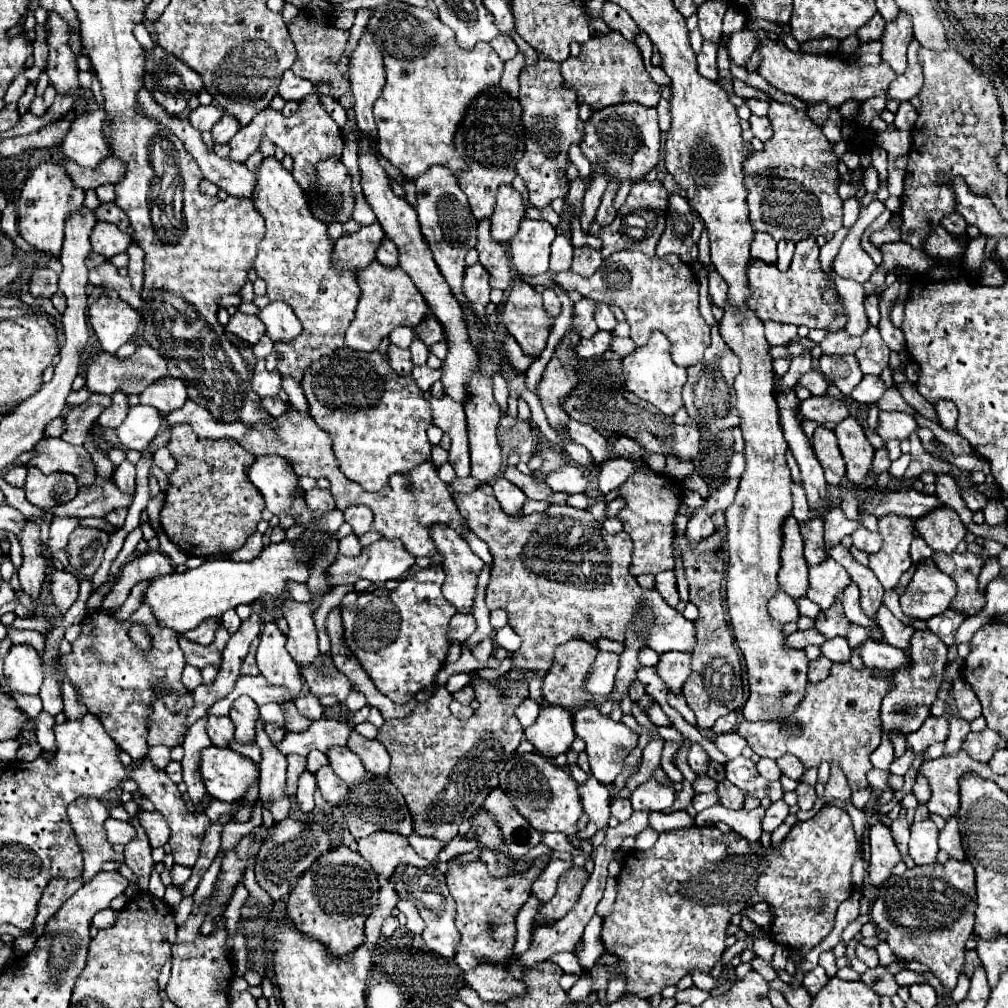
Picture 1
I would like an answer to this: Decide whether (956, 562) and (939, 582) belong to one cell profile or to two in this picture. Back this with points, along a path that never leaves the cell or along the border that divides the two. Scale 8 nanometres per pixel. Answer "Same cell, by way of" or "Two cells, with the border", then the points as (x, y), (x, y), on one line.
Two cells, with the border (932, 558), (936, 567), (955, 581), (957, 593), (954, 599), (952, 599), (950, 608)

